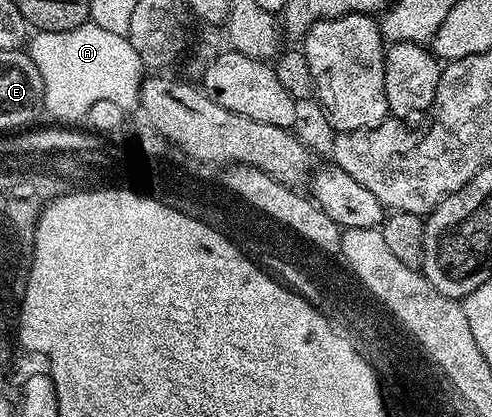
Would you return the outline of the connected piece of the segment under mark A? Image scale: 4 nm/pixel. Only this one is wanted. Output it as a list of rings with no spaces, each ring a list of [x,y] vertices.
[[[91,21],[74,30],[38,31],[34,36],[28,43],[27,53],[41,73],[44,111],[57,119],[54,121],[75,124],[75,121],[82,121],[87,116],[94,103],[103,101],[116,103],[124,114],[140,111],[139,92],[145,79],[145,69],[140,55],[126,36],[110,33]]]

